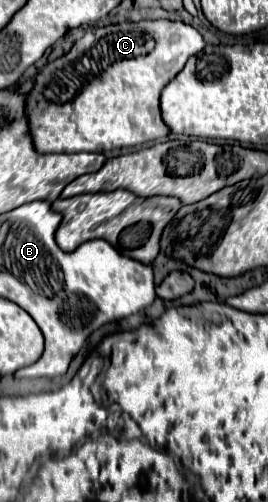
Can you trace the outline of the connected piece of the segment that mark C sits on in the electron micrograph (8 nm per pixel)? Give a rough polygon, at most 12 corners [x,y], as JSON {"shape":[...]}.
{"shape":[[182,21],[88,31],[26,95],[38,153],[166,137]]}

